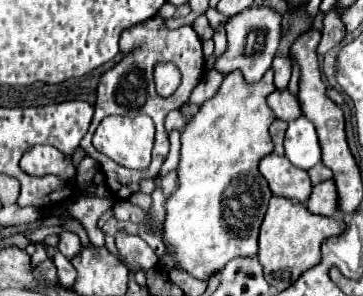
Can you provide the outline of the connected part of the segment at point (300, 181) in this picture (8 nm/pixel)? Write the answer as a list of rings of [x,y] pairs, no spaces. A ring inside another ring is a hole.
[[[265,156],[259,164],[259,172],[265,176],[275,196],[305,202],[311,194],[313,184],[309,180],[309,174],[301,168],[295,168],[285,156]]]

